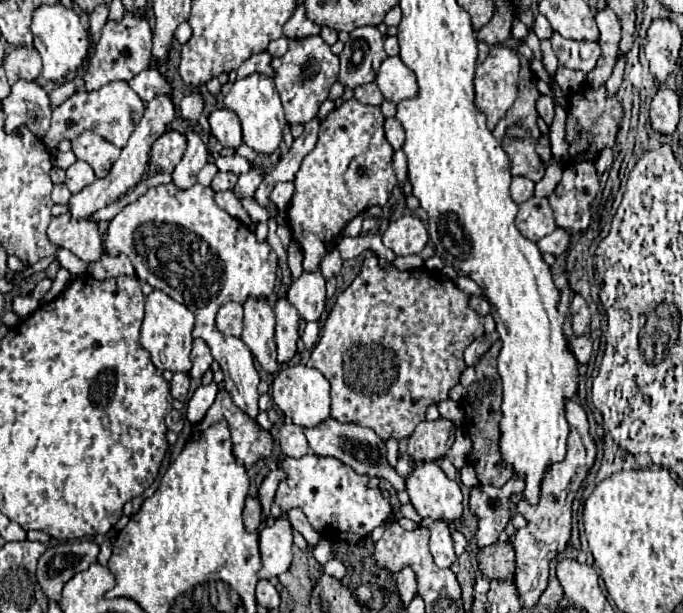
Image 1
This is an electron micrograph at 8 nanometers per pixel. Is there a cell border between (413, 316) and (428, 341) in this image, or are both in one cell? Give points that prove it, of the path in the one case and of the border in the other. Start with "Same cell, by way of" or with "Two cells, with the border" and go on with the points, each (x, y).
Same cell, by way of (417, 331)

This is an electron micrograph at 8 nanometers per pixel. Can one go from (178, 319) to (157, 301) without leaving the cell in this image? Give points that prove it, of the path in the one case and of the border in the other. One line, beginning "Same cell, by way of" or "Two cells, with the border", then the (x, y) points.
Same cell, by way of (169, 305)

